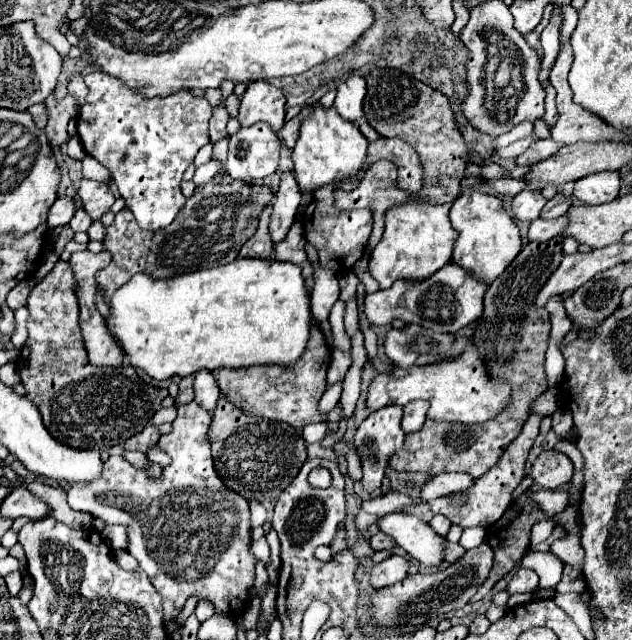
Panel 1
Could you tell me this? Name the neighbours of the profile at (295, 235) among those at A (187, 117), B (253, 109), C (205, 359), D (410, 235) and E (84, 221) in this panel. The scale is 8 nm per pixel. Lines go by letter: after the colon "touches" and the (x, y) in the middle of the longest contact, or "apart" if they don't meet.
A: apart
B: apart
C: touches (300, 272)
D: apart
E: apart

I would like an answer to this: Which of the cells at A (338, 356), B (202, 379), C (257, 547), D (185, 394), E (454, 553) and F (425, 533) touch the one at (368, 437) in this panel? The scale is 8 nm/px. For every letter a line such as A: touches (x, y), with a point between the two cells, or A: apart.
A: apart
B: apart
C: apart
D: apart
E: apart
F: apart

